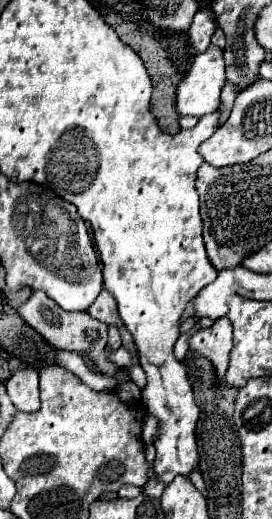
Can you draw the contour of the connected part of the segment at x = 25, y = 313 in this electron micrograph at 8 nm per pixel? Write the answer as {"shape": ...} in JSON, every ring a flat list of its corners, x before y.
{"shape":[[36,290,18,308,18,314,56,350,66,350,66,352,76,352,80,356,88,356,104,376,116,376,120,372,120,366,112,364,104,354,106,338,108,338,106,324,94,320,92,316,88,316,88,312,66,312,60,306,56,306,56,302,52,302,44,292]]}

